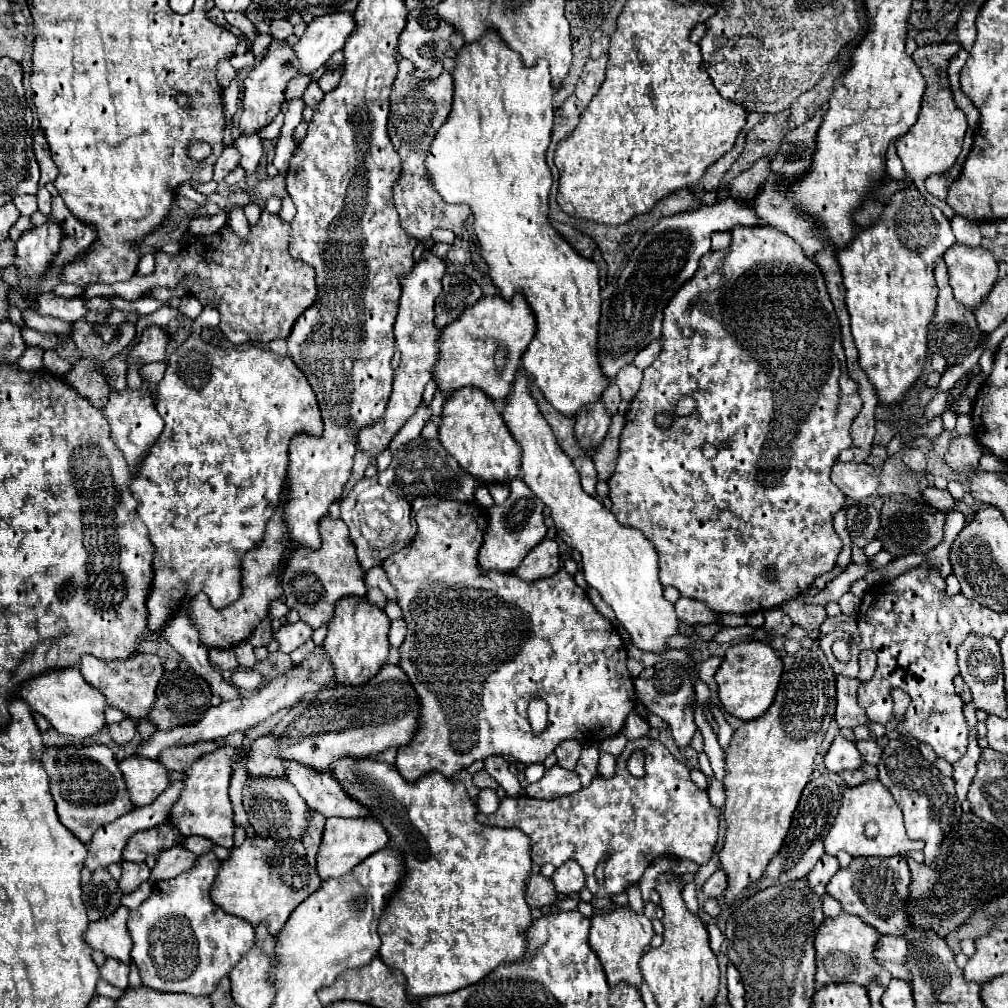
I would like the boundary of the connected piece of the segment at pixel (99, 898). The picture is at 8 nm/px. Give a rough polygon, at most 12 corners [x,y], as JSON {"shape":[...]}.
{"shape":[[108,869],[82,887],[88,919],[112,915],[122,891]]}

